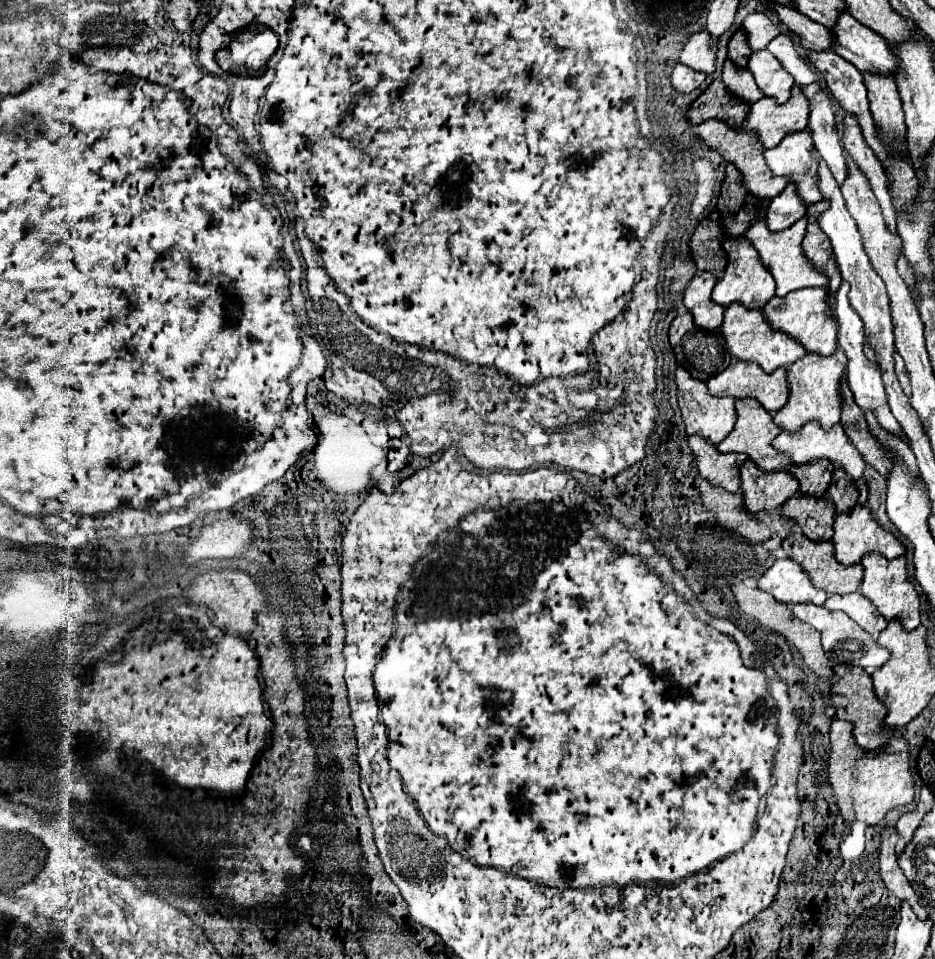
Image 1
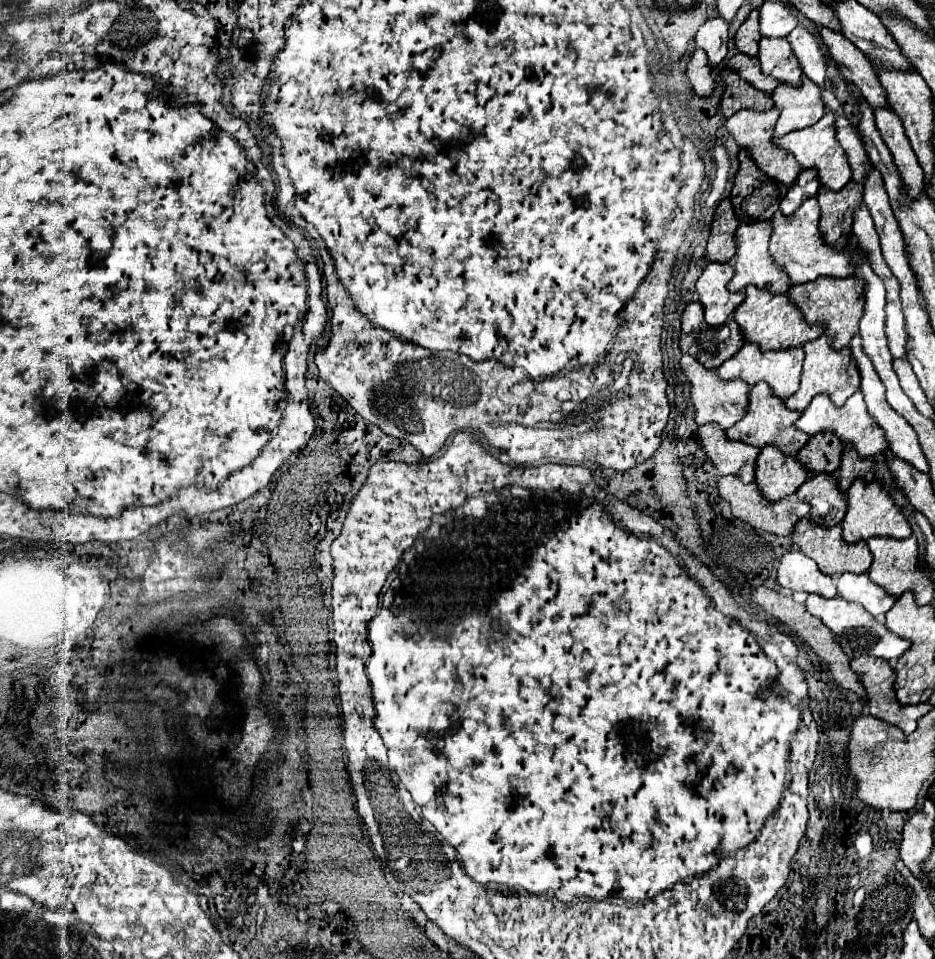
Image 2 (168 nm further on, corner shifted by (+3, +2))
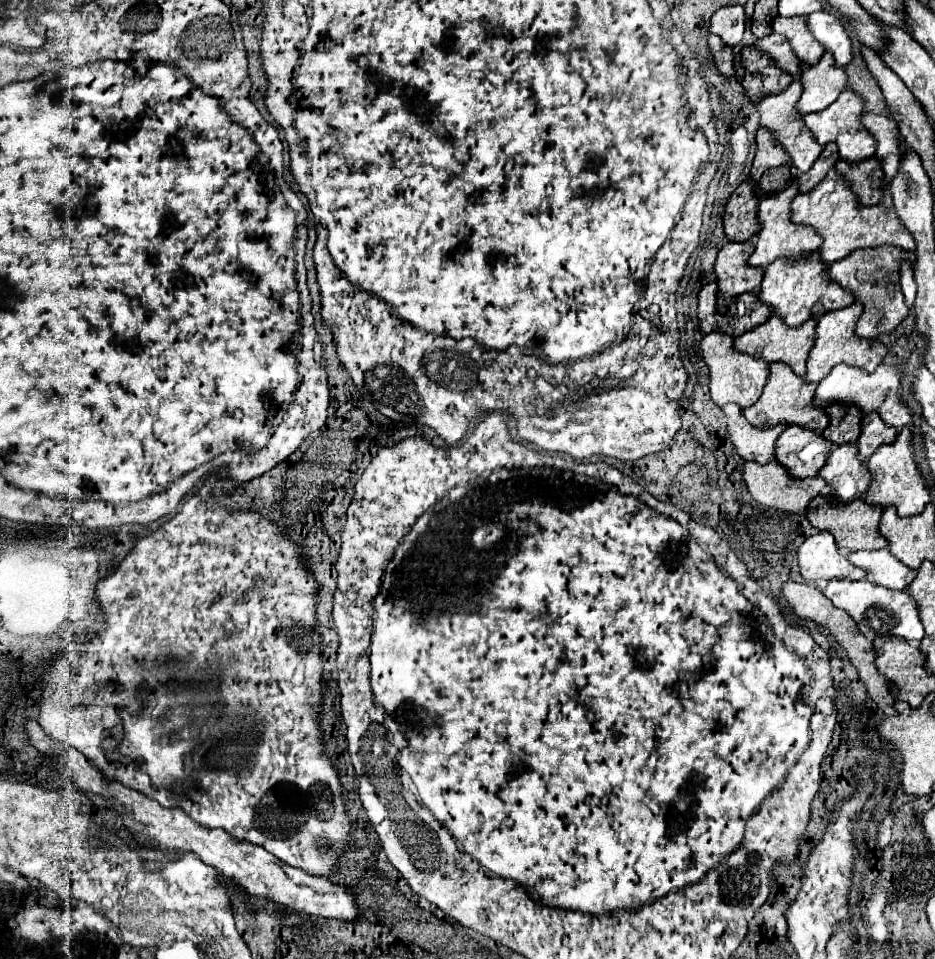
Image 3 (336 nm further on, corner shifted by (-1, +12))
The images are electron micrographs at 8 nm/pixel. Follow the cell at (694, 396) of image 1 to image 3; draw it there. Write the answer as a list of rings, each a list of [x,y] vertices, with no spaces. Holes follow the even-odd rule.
[[[708,334],[700,342],[702,360],[706,362],[706,366],[710,370],[710,396],[712,396],[712,402],[720,408],[730,402],[738,404],[740,408],[748,408],[762,394],[762,388],[768,378],[768,366],[762,360],[734,352],[732,342],[734,342],[734,338],[718,336],[718,334]]]

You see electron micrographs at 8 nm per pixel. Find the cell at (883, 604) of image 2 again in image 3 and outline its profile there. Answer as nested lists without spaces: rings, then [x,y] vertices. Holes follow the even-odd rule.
[[[858,550],[848,554],[848,560],[866,572],[866,580],[890,588],[890,590],[904,590],[916,576],[904,564],[898,564],[890,552],[884,550]]]

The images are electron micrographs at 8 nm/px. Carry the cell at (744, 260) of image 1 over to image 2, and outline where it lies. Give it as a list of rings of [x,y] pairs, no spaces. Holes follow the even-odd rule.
[[[770,220],[740,224],[740,228],[736,232],[738,252],[734,256],[736,274],[728,284],[730,292],[740,292],[748,284],[754,284],[754,286],[758,286],[762,290],[768,288],[772,294],[784,294],[784,292],[790,290],[790,278],[786,278],[786,274],[782,274],[782,270],[778,270],[778,266],[774,266],[774,260],[770,258],[768,242],[770,242]]]

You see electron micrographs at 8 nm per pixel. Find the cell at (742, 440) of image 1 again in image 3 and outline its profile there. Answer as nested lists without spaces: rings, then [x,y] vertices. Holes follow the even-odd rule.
[[[774,362],[770,364],[770,376],[768,382],[764,386],[762,396],[758,398],[758,402],[746,410],[742,410],[742,416],[756,428],[772,428],[780,422],[786,424],[798,424],[804,430],[824,430],[828,426],[828,418],[822,412],[818,412],[818,408],[810,408],[812,398],[814,398],[814,384],[802,384],[802,378],[798,378],[790,366],[782,364],[782,362]]]

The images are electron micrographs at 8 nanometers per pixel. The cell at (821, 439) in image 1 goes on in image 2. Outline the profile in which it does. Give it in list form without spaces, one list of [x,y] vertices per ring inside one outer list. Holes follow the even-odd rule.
[[[858,390],[856,394],[852,394],[844,406],[834,406],[824,394],[820,396],[814,396],[814,400],[810,402],[810,406],[802,412],[800,420],[796,422],[798,430],[814,436],[818,432],[824,432],[824,430],[832,430],[838,434],[838,438],[844,442],[844,444],[854,444],[854,448],[860,452],[862,458],[870,458],[870,456],[876,456],[880,452],[884,452],[888,448],[888,442],[886,442],[886,434],[884,430],[874,422],[874,418],[870,418],[868,410],[866,410],[866,404],[864,404],[864,398],[862,398],[862,392]]]

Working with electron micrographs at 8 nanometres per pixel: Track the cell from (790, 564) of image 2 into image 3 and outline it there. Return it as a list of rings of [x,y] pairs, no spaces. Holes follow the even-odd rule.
[[[826,532],[808,536],[798,548],[798,568],[806,582],[812,580],[862,580],[866,572],[854,568],[840,554],[834,538]]]

